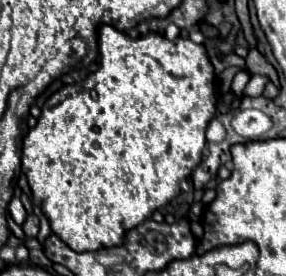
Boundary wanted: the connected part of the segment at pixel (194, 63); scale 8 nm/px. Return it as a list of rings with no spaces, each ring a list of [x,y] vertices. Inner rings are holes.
[[[103,24],[99,28],[99,36],[101,36],[101,44],[99,44],[101,66],[99,66],[99,70],[95,74],[91,74],[85,82],[65,85],[59,92],[55,92],[45,102],[41,116],[37,120],[37,126],[23,140],[21,164],[23,164],[23,172],[27,174],[27,180],[29,180],[29,186],[33,192],[33,200],[35,200],[35,204],[39,202],[43,214],[49,218],[51,230],[75,252],[119,246],[123,242],[123,236],[127,230],[141,224],[147,216],[151,216],[157,208],[165,206],[179,192],[181,180],[187,178],[197,168],[197,164],[201,162],[203,148],[207,144],[205,130],[207,130],[207,124],[215,116],[215,102],[217,102],[217,96],[215,96],[217,76],[213,72],[213,64],[209,60],[207,48],[203,44],[195,44],[193,40],[189,40],[185,36],[179,36],[175,40],[167,40],[165,36],[159,36],[157,32],[149,32],[147,36],[139,36],[137,40],[133,40],[131,36],[127,36],[125,32],[121,32],[109,24]],[[93,126],[99,126],[97,134],[93,132]]]

